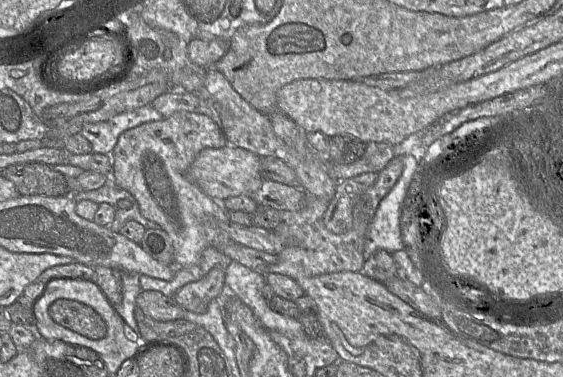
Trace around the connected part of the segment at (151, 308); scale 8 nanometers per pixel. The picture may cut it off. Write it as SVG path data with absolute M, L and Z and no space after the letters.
M142 290L136 298L136 306L152 319L164 322L181 320L186 312L173 297L154 290Z

